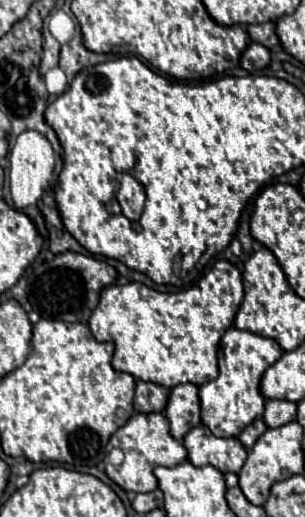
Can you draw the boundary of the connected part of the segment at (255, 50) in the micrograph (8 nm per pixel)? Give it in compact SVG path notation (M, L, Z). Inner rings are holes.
M248 44L248 48L242 52L242 58L240 58L240 66L248 72L258 72L262 70L264 66L268 66L270 62L270 52L268 48L264 48L262 44Z

